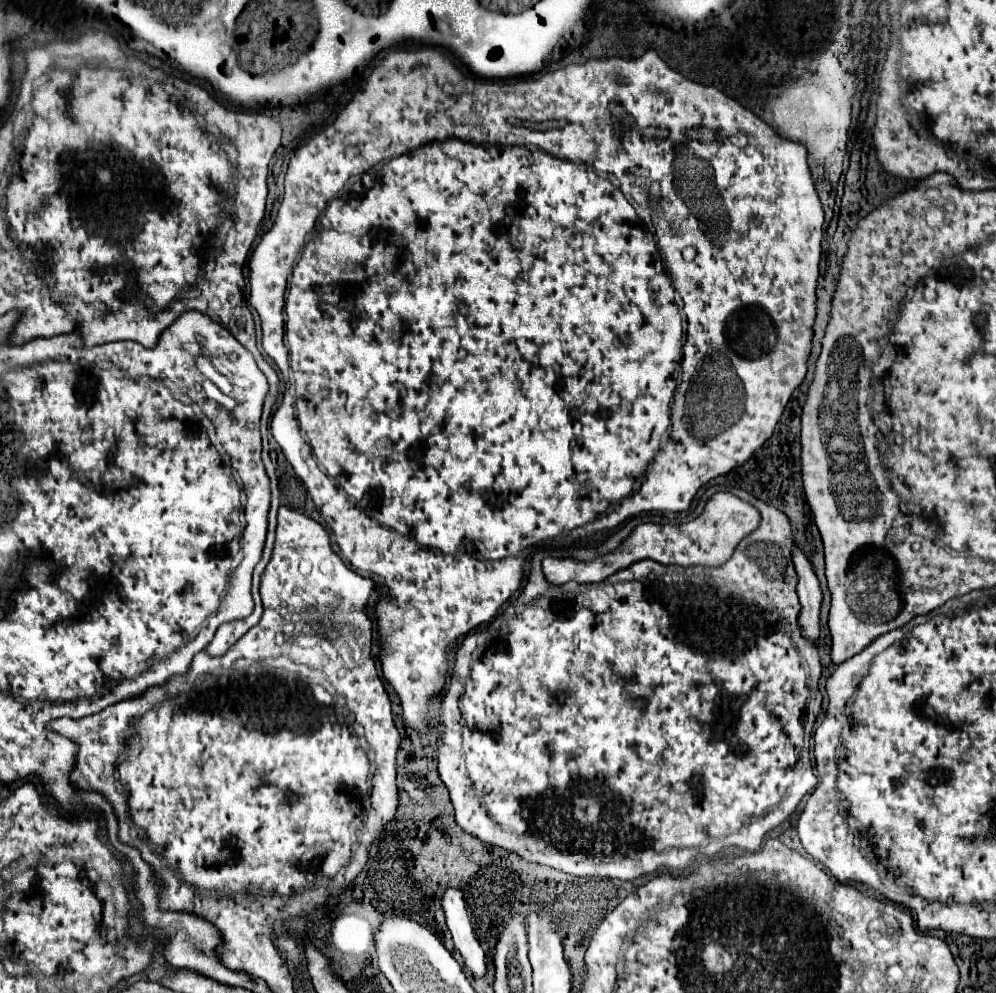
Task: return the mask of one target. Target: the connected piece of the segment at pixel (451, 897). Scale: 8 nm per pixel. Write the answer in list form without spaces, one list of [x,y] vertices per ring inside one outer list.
[[[447,887],[443,897],[441,897],[441,905],[447,917],[447,927],[453,935],[455,941],[455,949],[461,953],[465,967],[469,967],[469,971],[475,977],[483,977],[485,973],[485,953],[473,933],[467,909],[465,909],[465,901],[463,901],[463,893],[455,887]]]

